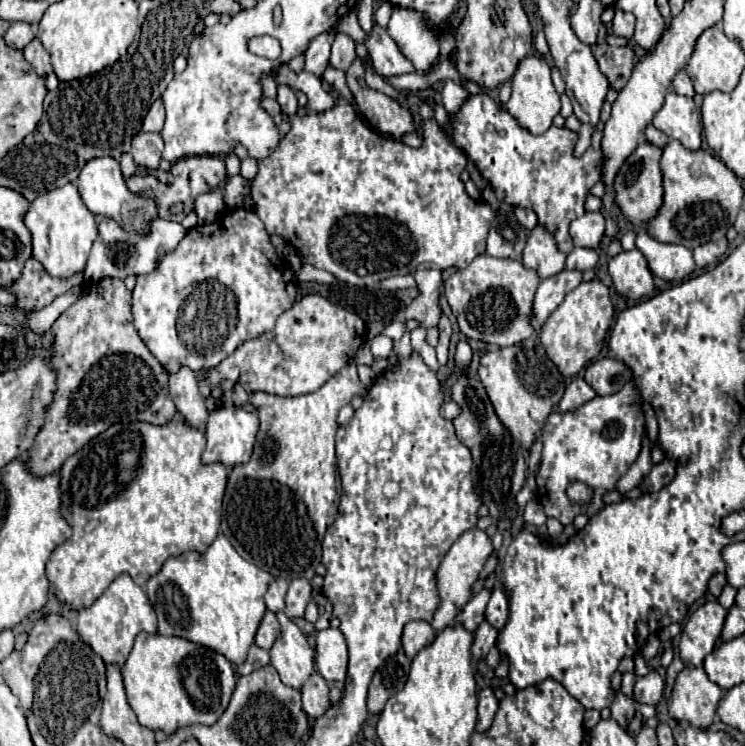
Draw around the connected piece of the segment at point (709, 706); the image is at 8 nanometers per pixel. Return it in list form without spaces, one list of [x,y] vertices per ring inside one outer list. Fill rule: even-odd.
[[[684,668],[674,684],[672,696],[670,696],[670,706],[668,706],[668,714],[670,718],[678,720],[678,722],[688,722],[692,726],[698,728],[708,728],[712,724],[712,718],[716,714],[716,706],[722,698],[722,690],[712,684],[712,680],[708,680],[708,674],[704,672],[704,668]]]

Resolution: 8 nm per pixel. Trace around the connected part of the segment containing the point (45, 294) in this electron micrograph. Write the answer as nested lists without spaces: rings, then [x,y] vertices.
[[[28,258],[20,278],[6,286],[6,290],[16,296],[14,308],[22,312],[32,312],[52,304],[54,298],[68,292],[76,284],[82,284],[82,272],[68,280],[56,280],[44,272],[42,264],[36,258]]]

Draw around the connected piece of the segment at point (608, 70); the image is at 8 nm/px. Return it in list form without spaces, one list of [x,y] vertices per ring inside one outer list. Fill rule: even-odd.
[[[596,44],[594,56],[596,56],[596,62],[598,62],[602,74],[610,80],[610,86],[620,90],[632,74],[632,64],[634,64],[632,48],[630,46],[618,48],[618,46],[608,46],[608,44]]]

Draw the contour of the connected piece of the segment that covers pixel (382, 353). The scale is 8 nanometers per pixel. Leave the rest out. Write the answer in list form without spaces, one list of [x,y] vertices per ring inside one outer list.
[[[376,336],[370,340],[370,348],[372,348],[374,358],[388,358],[392,354],[392,346],[394,346],[394,342],[386,336]]]

